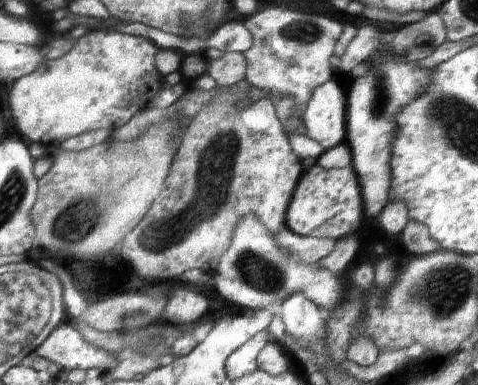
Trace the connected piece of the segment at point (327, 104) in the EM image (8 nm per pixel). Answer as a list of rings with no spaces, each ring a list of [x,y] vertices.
[[[329,79],[313,90],[302,120],[306,136],[319,142],[323,151],[341,143],[346,143],[346,85]]]

